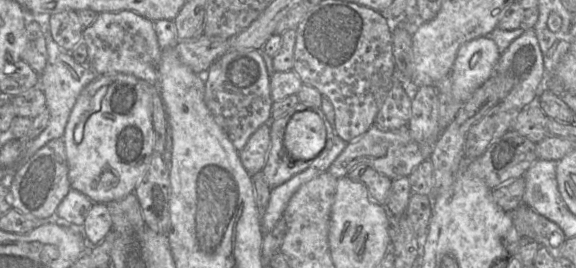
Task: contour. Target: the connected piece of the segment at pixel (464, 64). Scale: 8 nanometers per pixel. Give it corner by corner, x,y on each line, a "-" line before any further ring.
478,37
463,44
451,71
452,95
464,104
495,72
501,53
489,37

